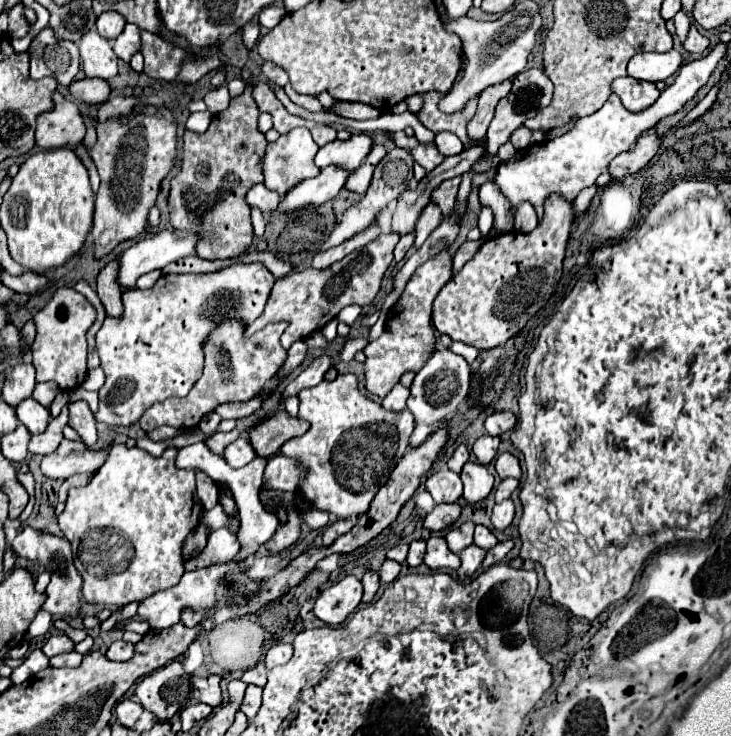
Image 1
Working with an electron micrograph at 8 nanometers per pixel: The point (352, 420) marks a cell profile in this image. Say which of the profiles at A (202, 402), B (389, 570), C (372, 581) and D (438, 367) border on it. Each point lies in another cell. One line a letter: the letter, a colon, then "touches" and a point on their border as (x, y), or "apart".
A: apart
B: apart
C: apart
D: touches (411, 413)

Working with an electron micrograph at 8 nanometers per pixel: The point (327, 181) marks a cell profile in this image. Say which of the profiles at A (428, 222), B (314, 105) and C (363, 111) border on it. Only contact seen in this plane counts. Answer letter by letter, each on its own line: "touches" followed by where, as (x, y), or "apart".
A: apart
B: apart
C: apart

